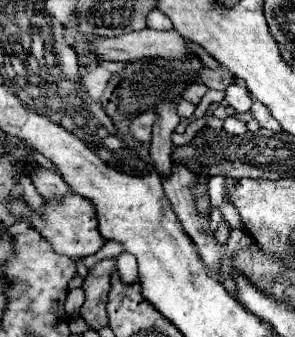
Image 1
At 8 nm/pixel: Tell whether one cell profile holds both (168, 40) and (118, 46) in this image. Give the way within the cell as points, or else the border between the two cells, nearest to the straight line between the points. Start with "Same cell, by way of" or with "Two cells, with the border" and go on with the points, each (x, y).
Same cell, by way of (143, 40)

